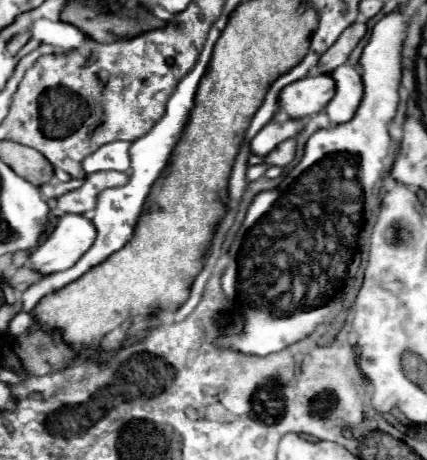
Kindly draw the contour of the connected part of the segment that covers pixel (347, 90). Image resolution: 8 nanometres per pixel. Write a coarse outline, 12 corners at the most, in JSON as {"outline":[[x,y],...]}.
{"outline":[[355,66],[331,74],[335,98],[325,106],[333,126],[349,122],[363,98]]}

